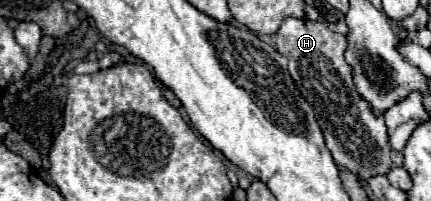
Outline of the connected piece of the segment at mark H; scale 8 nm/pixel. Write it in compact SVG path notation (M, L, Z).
M286 18L276 32L276 50L288 58L288 72L296 88L302 92L302 98L314 106L334 162L350 172L356 172L362 180L370 180L370 176L384 176L390 172L392 148L386 136L384 114L374 114L370 102L354 88L350 66L344 60L346 44L348 40L344 34L332 32L324 24L308 18Z

